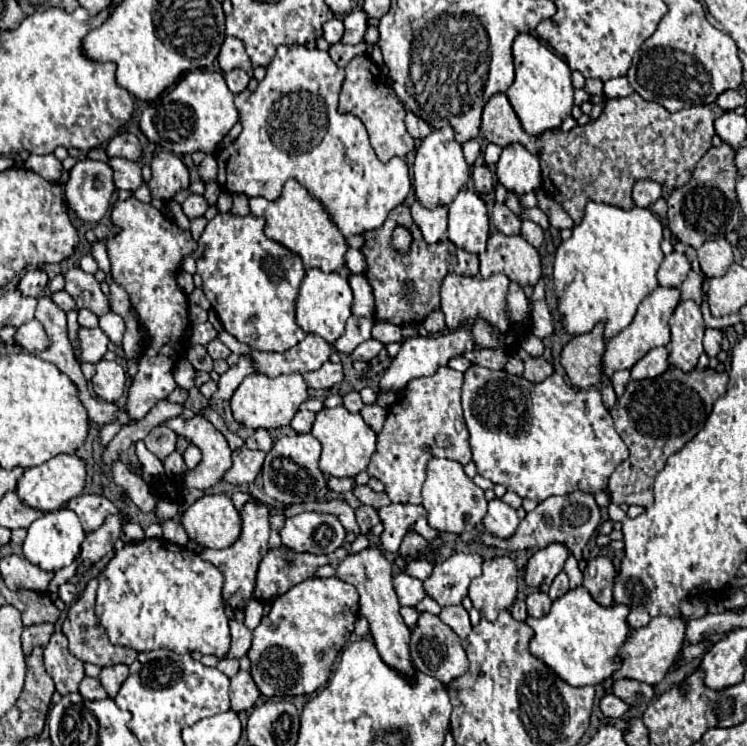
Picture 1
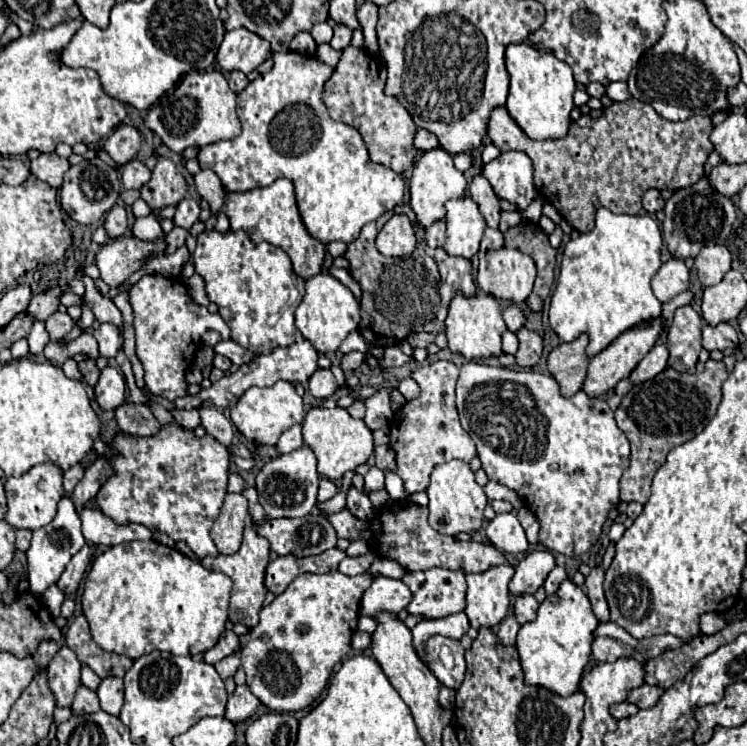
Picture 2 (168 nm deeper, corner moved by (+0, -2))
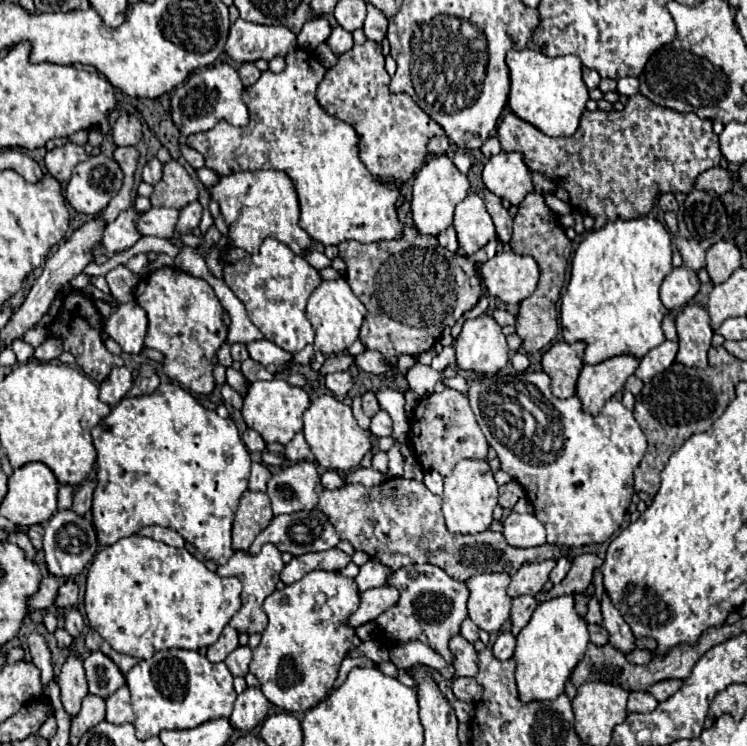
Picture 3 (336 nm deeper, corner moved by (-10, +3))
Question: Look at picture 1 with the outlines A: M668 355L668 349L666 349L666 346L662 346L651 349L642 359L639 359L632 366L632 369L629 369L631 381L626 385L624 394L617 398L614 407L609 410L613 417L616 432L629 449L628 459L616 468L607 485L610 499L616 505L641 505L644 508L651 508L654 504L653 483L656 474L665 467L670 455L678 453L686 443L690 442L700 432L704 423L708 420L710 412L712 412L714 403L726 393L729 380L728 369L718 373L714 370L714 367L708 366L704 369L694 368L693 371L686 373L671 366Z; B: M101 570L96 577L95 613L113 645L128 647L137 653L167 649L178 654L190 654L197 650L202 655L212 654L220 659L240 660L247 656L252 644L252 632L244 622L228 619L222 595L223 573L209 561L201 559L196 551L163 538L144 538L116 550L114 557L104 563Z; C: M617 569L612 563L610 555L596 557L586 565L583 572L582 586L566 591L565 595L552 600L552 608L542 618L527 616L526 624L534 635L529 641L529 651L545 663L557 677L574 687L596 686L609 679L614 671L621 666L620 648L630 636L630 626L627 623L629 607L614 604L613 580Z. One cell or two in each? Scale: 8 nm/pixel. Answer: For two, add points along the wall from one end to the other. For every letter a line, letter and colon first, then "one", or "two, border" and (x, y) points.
A: two, border (670, 365), (657, 376), (631, 380)
B: two, border (229, 619), (230, 645), (223, 657)
C: two, border (582, 585), (599, 604), (603, 606), (613, 604)

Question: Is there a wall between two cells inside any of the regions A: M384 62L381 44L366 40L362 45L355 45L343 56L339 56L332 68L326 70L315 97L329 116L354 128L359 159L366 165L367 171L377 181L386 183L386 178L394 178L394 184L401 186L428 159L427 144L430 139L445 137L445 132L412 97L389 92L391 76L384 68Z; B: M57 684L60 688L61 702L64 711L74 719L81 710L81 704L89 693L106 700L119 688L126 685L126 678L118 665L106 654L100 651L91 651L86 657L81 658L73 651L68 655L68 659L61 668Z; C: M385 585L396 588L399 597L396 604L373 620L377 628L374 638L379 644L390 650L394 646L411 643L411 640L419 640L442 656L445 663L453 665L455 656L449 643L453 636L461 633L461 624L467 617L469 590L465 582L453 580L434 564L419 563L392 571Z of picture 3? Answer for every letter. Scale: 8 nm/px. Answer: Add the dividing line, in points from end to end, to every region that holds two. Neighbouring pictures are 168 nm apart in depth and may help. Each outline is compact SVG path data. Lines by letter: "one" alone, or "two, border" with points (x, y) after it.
A: one
B: two, border (83, 658), (82, 666), (89, 692)
C: one

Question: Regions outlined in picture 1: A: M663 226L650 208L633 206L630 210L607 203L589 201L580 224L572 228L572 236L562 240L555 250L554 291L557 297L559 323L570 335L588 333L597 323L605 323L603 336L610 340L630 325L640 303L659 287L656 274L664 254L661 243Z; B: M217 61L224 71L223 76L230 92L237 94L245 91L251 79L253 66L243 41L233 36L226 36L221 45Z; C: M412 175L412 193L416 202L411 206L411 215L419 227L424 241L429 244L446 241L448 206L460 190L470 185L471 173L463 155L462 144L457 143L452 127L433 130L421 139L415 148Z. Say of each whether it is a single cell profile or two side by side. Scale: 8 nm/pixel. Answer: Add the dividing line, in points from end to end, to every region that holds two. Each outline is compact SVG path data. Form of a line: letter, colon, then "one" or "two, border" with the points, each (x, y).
A: one
B: two, border (224, 74), (234, 68), (242, 68), (250, 74)
C: two, border (416, 202), (419, 202), (425, 208), (441, 204), (446, 206)

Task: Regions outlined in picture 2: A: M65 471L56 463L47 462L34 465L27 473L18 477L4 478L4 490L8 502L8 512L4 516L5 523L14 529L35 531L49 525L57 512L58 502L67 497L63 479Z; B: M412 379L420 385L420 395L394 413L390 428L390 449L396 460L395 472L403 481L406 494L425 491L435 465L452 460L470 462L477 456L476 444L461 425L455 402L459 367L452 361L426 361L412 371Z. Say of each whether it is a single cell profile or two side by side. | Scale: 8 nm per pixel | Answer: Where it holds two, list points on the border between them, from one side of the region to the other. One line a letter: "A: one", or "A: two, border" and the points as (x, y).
A: one
B: one

